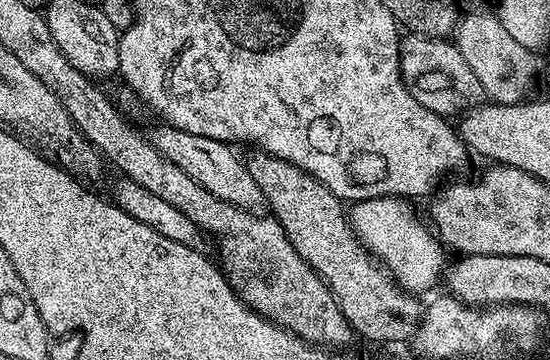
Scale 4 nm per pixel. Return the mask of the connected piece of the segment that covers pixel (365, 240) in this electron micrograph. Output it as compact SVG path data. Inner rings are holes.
M397 196L369 198L353 203L348 217L355 236L393 274L395 282L403 290L419 292L428 289L437 278L439 281L448 259L447 251L432 233L431 227L425 221L417 222L409 205L413 206L407 199Z

